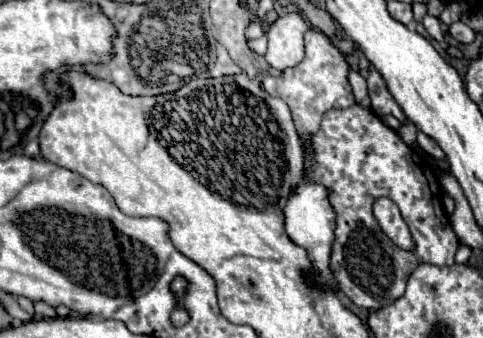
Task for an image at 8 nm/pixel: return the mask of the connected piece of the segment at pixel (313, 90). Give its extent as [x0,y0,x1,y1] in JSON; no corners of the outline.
[261,28,355,144]

